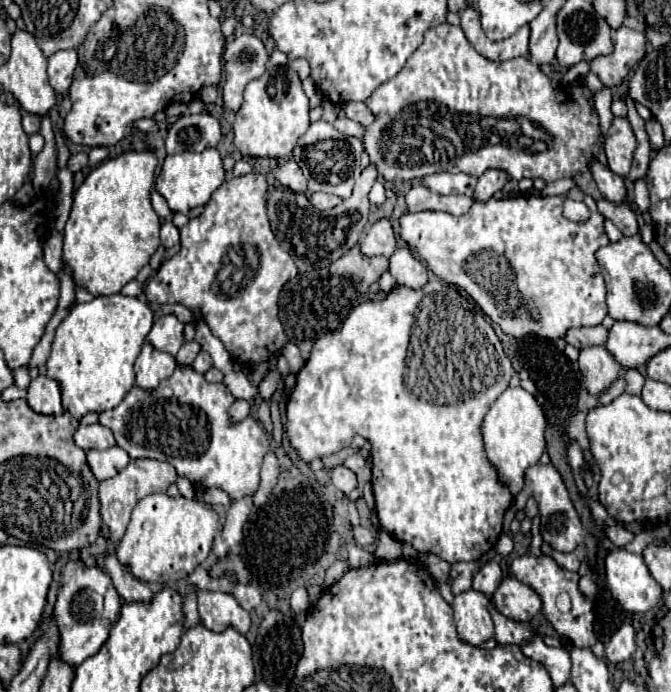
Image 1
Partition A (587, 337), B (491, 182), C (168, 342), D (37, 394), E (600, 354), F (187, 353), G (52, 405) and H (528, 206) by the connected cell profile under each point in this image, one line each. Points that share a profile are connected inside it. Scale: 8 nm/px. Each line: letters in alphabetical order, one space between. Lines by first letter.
A
B
C
D G
E
F
H

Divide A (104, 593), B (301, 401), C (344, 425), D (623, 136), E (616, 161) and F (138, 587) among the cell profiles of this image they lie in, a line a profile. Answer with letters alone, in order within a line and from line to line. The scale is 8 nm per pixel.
A
B C
D E
F

